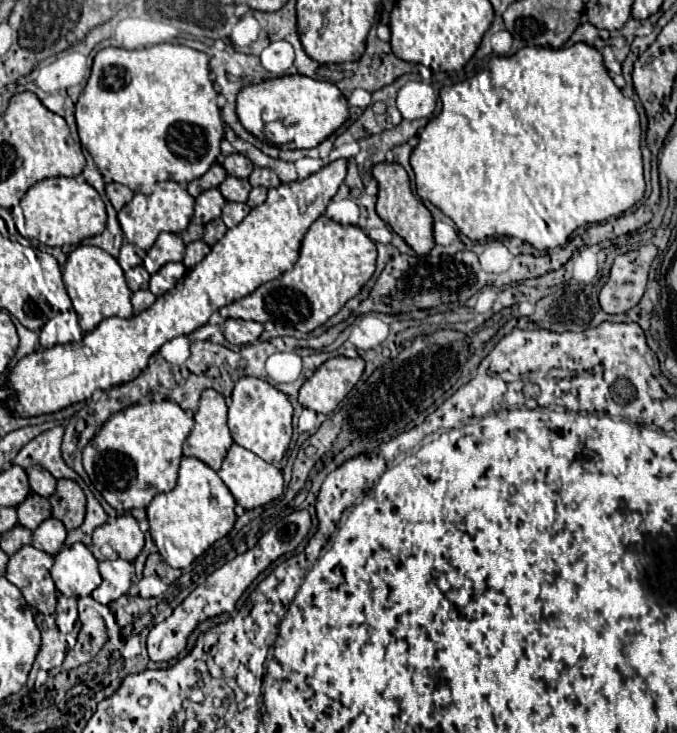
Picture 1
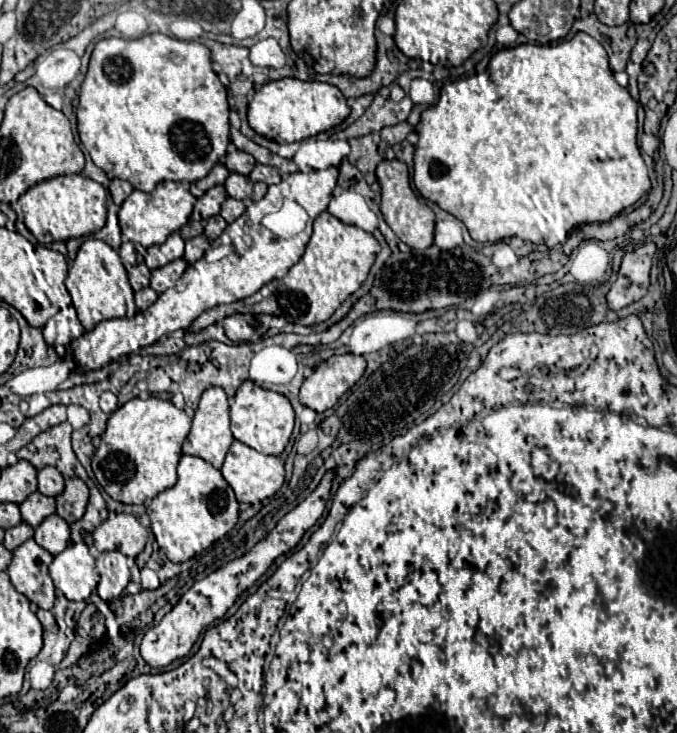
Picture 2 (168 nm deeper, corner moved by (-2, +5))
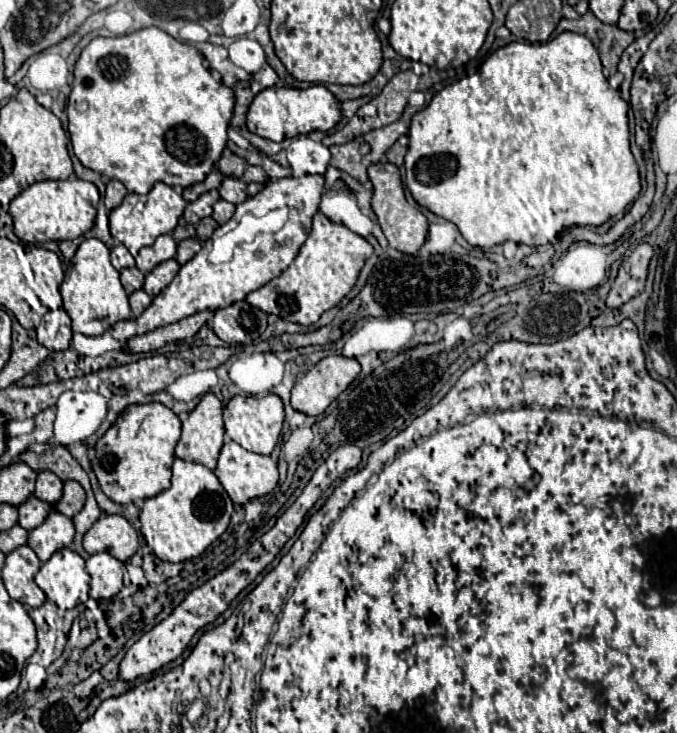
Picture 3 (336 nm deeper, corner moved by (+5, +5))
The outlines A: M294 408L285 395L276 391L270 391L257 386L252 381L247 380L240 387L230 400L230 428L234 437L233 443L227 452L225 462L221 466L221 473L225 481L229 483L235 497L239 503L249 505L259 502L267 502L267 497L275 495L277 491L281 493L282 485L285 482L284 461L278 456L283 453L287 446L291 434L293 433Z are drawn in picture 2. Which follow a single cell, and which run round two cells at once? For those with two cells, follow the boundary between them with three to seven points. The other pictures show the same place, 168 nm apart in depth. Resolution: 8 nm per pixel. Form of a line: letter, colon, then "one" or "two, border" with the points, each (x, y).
A: two, border (234, 440), (240, 440), (265, 454), (277, 456)

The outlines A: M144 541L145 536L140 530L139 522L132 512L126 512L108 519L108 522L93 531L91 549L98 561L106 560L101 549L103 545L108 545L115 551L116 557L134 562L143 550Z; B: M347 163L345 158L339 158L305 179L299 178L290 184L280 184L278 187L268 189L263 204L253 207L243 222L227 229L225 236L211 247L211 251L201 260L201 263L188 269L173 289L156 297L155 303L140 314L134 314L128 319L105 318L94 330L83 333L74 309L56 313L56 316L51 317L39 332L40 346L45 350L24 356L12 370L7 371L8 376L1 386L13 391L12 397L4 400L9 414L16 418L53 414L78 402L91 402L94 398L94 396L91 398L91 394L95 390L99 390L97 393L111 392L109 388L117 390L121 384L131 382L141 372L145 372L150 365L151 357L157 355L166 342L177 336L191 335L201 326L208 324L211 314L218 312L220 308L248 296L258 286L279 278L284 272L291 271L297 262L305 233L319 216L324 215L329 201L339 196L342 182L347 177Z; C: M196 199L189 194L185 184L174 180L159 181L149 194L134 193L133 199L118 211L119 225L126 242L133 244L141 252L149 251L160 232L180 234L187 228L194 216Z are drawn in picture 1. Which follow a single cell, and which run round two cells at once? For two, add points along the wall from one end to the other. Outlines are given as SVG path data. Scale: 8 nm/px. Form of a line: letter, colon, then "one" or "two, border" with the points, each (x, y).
A: one
B: two, border (83, 333), (79, 340), (57, 343), (45, 349)
C: one

